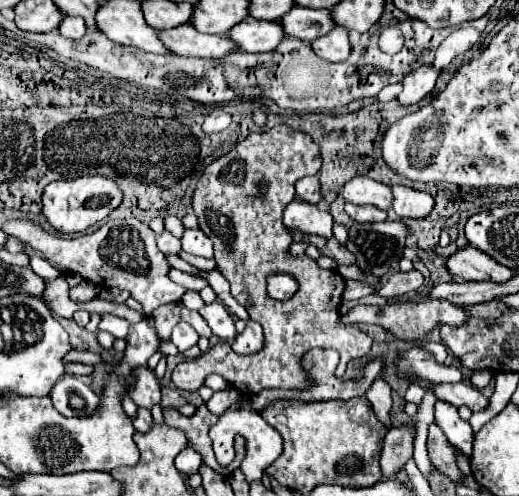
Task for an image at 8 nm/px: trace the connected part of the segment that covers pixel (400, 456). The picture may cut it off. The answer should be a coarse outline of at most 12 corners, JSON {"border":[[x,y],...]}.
{"border":[[414,423],[384,437],[380,467],[394,477],[414,451]]}

